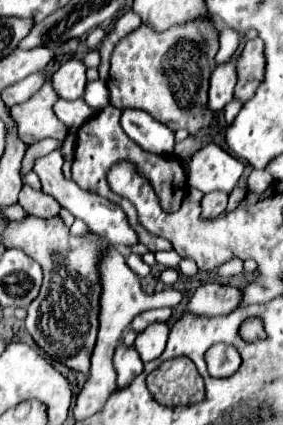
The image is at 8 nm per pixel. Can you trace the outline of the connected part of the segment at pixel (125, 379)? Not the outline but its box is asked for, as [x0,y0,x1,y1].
[113,345,143,389]

